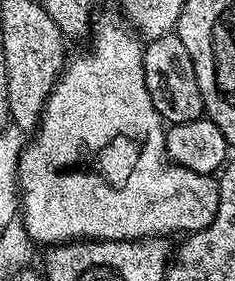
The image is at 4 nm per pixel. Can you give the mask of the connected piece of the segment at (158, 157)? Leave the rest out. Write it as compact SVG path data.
M107 18L104 22L96 21L93 26L93 33L90 35L89 43L91 47L88 48L84 54L79 54L75 59L66 63L65 69L59 76L58 82L55 83L51 89L51 95L47 98L47 103L43 105L43 113L39 116L39 124L34 131L33 137L35 139L28 141L23 147L21 156L19 157L19 171L17 173L17 194L21 199L21 219L25 228L28 230L28 235L31 241L35 244L44 242L44 247L50 248L56 244L64 242L73 242L76 240L90 240L92 242L137 242L145 238L162 238L164 236L172 236L171 234L179 234L178 236L196 234L199 230L209 228L213 224L213 216L217 216L217 204L219 203L219 179L210 174L202 174L201 172L193 172L184 166L175 165L172 159L167 156L167 130L161 115L157 112L157 108L153 108L153 100L149 96L149 88L145 86L145 68L143 67L143 48L144 43L141 41L138 34L131 29L130 26L124 24L122 21L114 22L113 19Z

